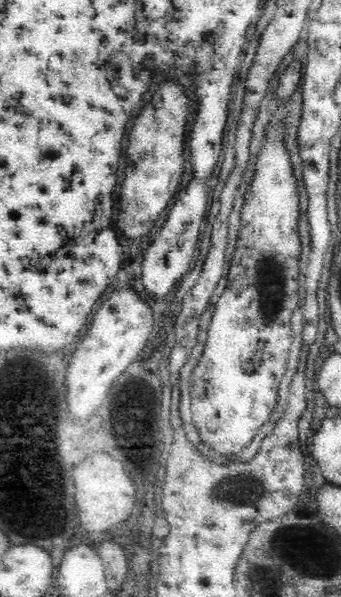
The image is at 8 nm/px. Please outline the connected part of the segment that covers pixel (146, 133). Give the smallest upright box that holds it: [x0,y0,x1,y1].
[117,80,187,238]

